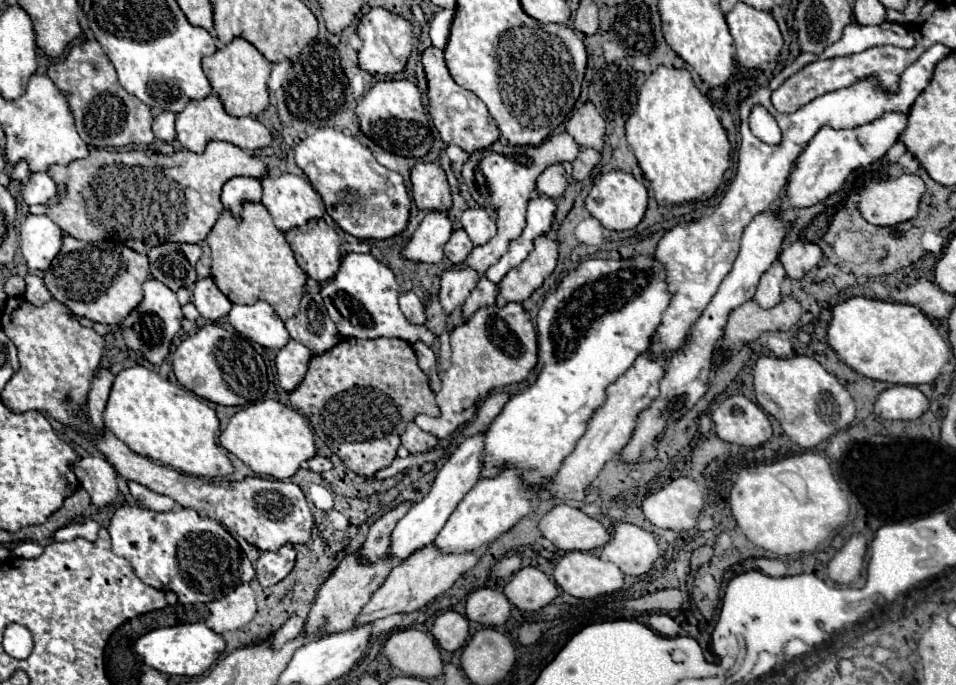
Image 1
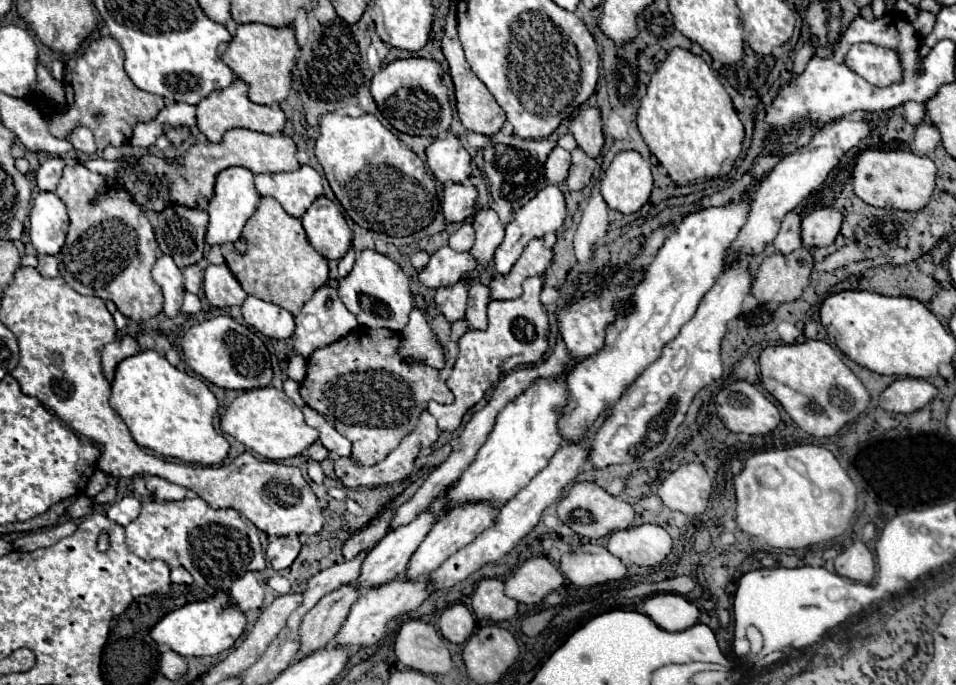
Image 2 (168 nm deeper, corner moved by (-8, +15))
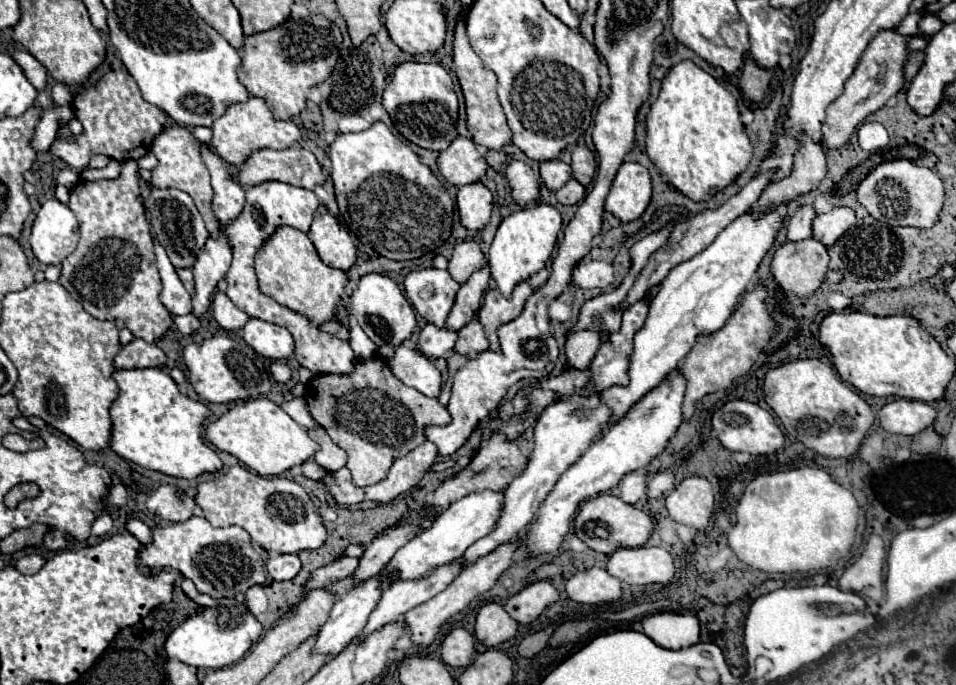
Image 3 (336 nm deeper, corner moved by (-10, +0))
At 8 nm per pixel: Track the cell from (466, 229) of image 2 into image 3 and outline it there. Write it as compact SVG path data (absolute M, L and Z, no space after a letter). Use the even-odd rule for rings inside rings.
M462 240L452 252L448 272L458 284L464 284L476 270L484 266L488 266L488 258L482 252L482 246L476 240Z

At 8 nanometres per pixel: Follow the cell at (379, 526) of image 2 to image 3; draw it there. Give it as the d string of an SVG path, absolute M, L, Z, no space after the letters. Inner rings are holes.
M338 558L318 570L314 570L306 582L306 592L308 590L316 590L316 588L326 588L342 578L350 578L358 568L358 560L356 558Z

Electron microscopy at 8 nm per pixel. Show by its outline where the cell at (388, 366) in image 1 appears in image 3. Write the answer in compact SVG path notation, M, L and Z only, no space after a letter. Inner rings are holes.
M374 356L366 362L356 362L356 368L350 376L316 376L306 384L304 398L308 402L308 410L312 418L328 432L334 444L338 444L348 454L346 468L352 472L356 486L370 486L380 482L386 472L390 470L390 464L394 464L396 458L408 454L418 444L422 444L424 428L426 426L446 426L450 422L450 414L444 406L438 404L436 398L428 398L420 394L414 388L408 388L402 384L388 368L388 362L380 356Z

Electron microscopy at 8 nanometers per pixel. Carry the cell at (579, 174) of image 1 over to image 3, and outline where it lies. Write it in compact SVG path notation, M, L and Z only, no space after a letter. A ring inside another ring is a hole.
M572 178L572 180L568 180L566 186L556 190L554 194L556 194L556 200L560 204L578 204L584 198L584 192L586 192L584 186Z

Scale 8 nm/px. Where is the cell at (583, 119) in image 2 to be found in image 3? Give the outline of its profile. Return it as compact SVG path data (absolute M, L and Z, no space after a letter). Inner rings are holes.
M576 146L572 150L572 176L582 184L588 186L596 174L596 156L588 146Z

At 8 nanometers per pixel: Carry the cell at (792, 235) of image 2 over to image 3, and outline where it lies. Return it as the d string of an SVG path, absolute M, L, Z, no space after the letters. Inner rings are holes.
M800 206L796 214L788 220L788 240L804 240L812 236L812 220L816 210L812 206Z

